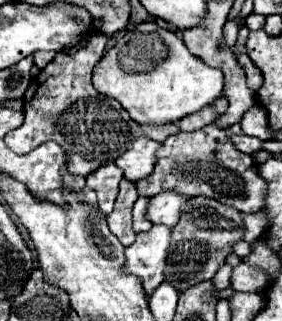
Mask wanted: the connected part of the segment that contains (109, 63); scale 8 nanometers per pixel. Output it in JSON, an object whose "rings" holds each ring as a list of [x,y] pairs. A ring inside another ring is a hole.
{"rings":[[[170,29],[160,31],[126,31],[116,45],[106,51],[106,55],[100,59],[100,63],[94,67],[92,75],[94,89],[100,91],[106,97],[116,99],[130,117],[140,125],[166,125],[166,123],[178,123],[182,117],[202,111],[204,107],[212,105],[214,99],[222,95],[224,89],[224,75],[220,69],[212,69],[202,59],[192,55],[184,41]]]}

